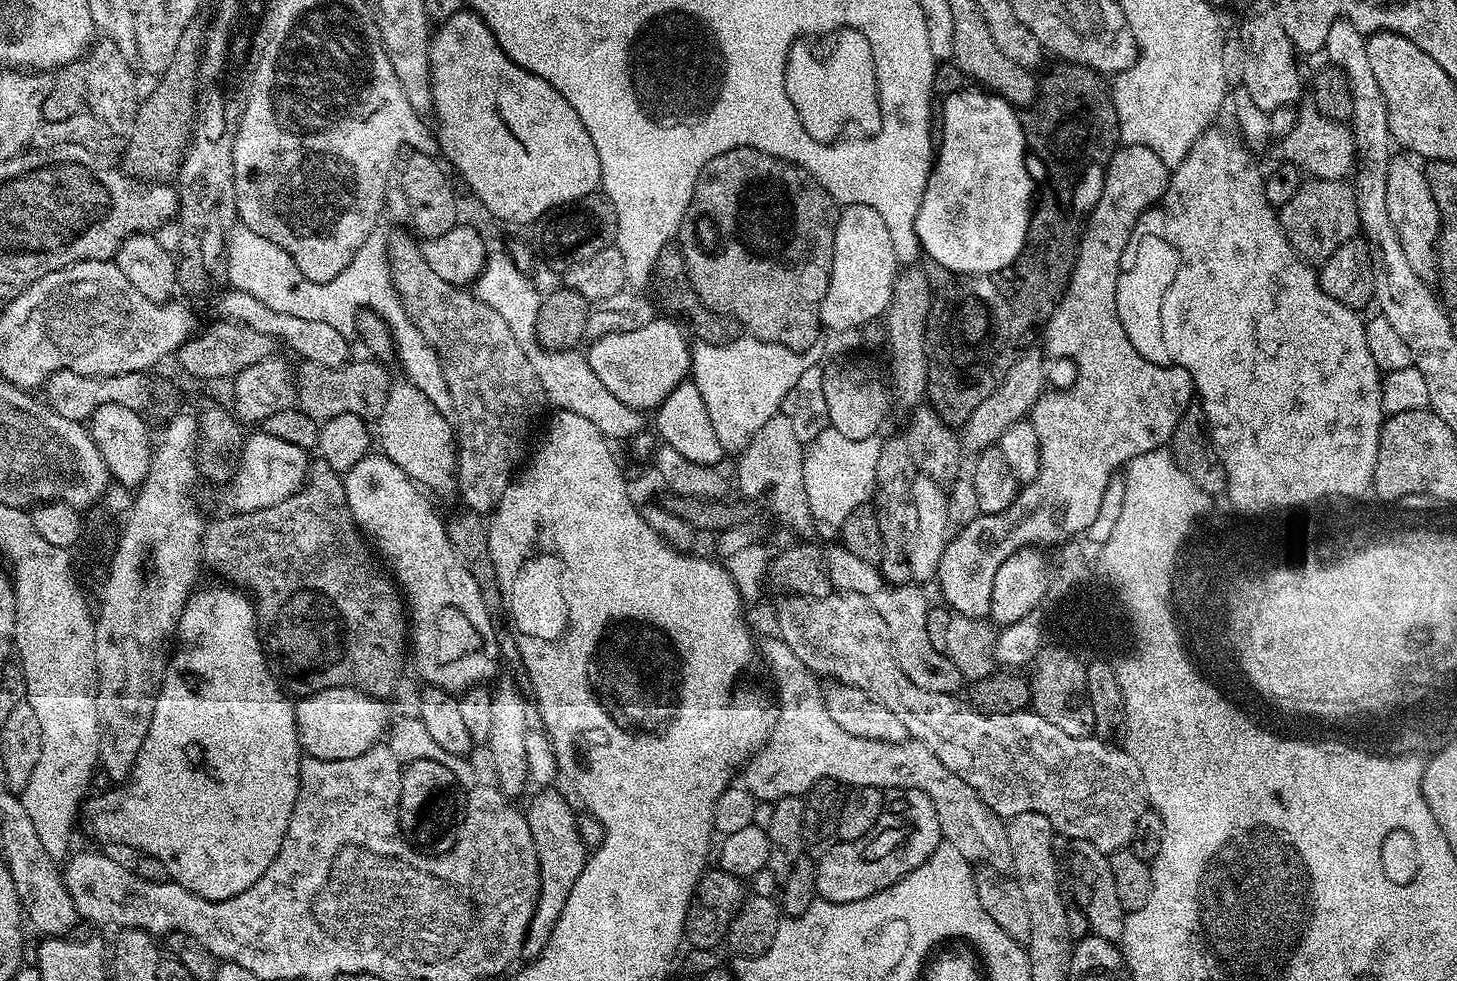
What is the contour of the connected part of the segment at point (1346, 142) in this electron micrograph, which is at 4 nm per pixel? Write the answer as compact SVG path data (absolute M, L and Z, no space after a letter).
M1315 106L1300 108L1294 130L1286 134L1286 138L1279 141L1279 159L1290 162L1301 173L1317 180L1344 180L1353 175L1358 163L1356 138L1347 123L1331 120L1322 115Z

